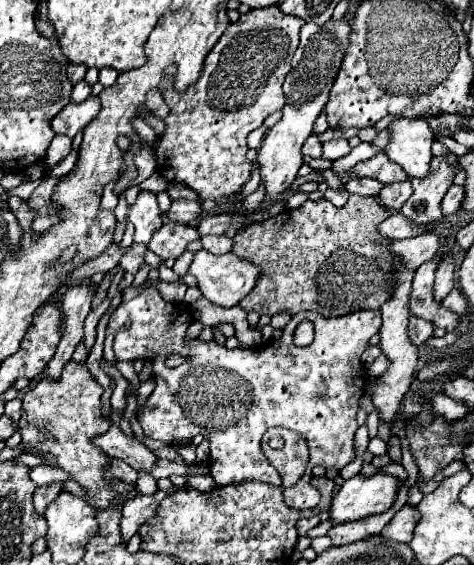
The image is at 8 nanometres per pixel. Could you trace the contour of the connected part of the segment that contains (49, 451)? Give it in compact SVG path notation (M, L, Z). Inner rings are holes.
M68 361L60 381L52 383L48 379L40 379L40 383L34 389L22 395L24 413L18 421L18 431L22 433L22 447L28 453L44 457L48 465L62 467L66 473L70 473L74 481L86 487L88 491L86 501L96 509L120 507L112 503L114 497L120 493L128 497L136 495L132 485L104 479L104 467L108 463L108 455L104 451L98 451L96 445L92 445L92 437L106 433L108 427L112 425L100 413L102 393L104 389L92 379L86 365Z

